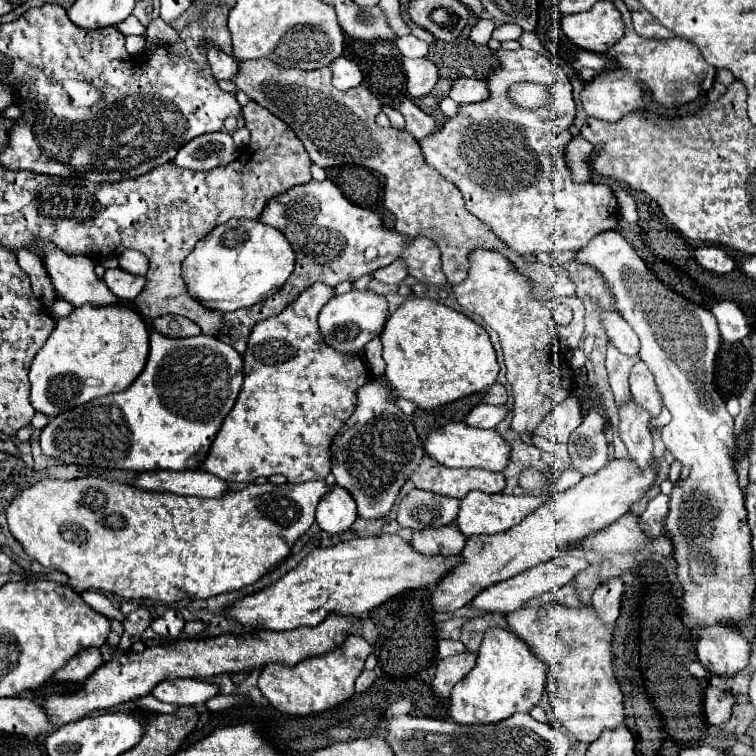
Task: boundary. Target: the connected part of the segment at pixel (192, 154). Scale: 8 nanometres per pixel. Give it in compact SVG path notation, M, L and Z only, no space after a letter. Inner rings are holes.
M225 131L199 135L197 139L191 139L191 143L183 145L173 163L191 169L191 171L209 171L219 165L227 165L237 157L237 147L233 143L233 137Z

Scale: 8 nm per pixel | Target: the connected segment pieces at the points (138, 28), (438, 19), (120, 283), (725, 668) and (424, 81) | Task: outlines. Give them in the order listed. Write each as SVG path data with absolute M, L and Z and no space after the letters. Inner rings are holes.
M129 15L123 23L119 23L117 29L119 29L123 35L145 35L145 27L143 27L133 15Z
M435 9L435 11L431 13L431 19L433 19L437 25L441 25L441 27L451 27L451 25L455 23L455 15L451 15L451 13L445 11L445 9Z
M107 269L103 275L103 281L107 283L113 295L125 301L133 301L145 287L145 277L131 275L123 269Z
M715 623L701 627L695 643L699 663L713 675L735 675L749 665L751 645L737 625Z
M403 59L403 65L405 65L405 71L407 71L407 91L413 95L413 97L421 97L421 95L427 95L439 75L437 75L437 67L433 61L429 59Z

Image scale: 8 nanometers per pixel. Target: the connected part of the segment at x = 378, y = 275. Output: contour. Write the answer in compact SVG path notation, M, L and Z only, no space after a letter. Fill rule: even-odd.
M397 260L391 263L391 265L387 265L387 267L379 269L379 271L375 271L373 275L375 275L375 279L379 279L379 281L383 281L383 283L399 285L408 273L404 263Z

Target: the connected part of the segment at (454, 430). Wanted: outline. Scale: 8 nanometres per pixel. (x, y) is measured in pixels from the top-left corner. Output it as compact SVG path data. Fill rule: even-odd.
M463 421L447 423L445 427L431 431L427 435L425 449L433 459L441 461L441 465L445 467L479 467L487 471L503 471L511 459L511 445L505 443L499 431L469 427Z

